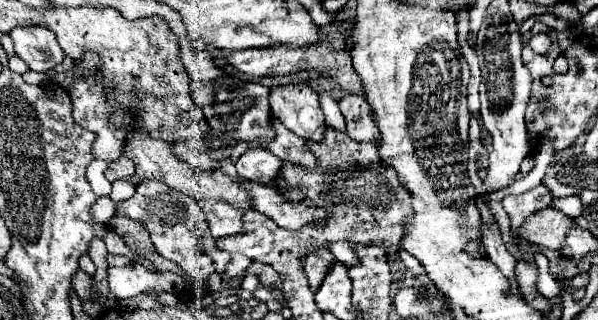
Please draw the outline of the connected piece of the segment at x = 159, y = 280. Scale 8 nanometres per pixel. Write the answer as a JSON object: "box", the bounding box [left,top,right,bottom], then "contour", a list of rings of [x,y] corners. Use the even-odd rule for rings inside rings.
{"box":[108,263,185,299],"contour":[[[140,263],[108,269],[108,287],[118,299],[130,299],[144,291],[165,291],[178,295],[185,289],[182,276],[169,271],[150,271]]]}

